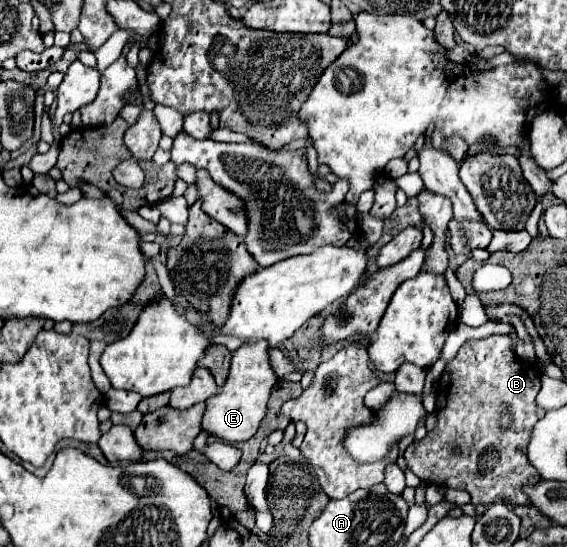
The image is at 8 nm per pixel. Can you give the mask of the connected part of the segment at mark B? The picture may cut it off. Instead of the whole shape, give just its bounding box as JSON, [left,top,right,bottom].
[405,336,545,506]

